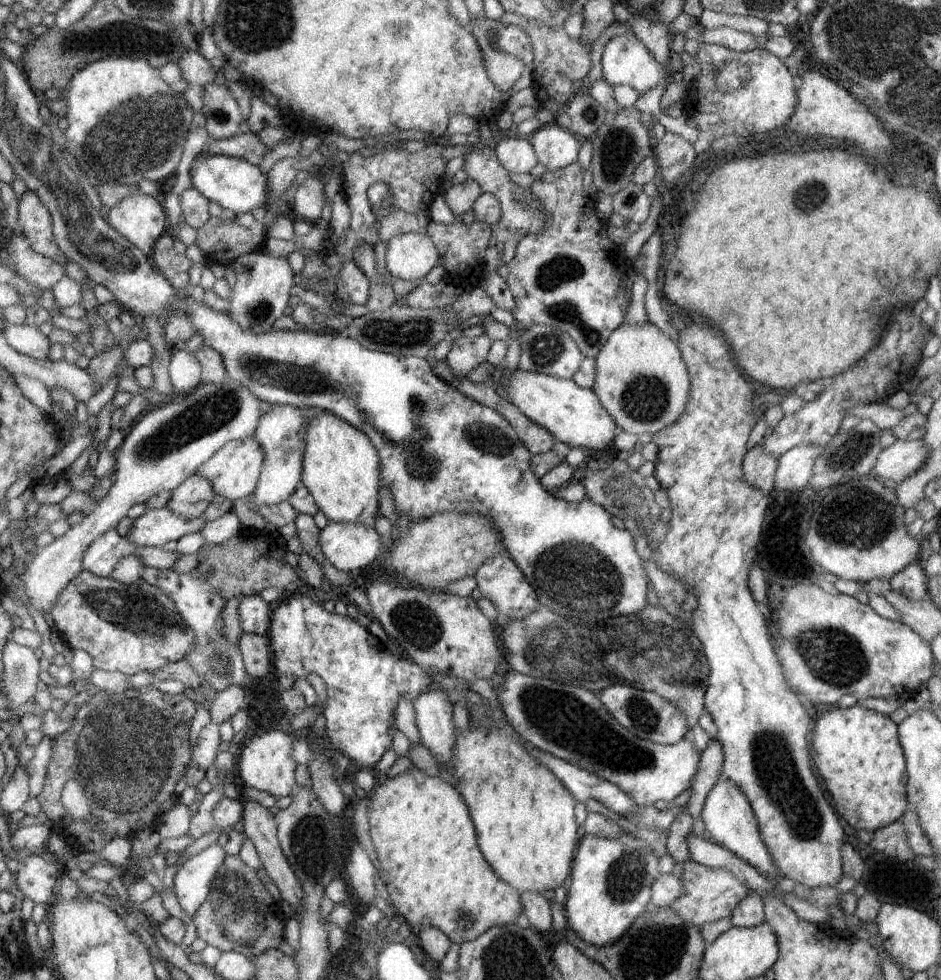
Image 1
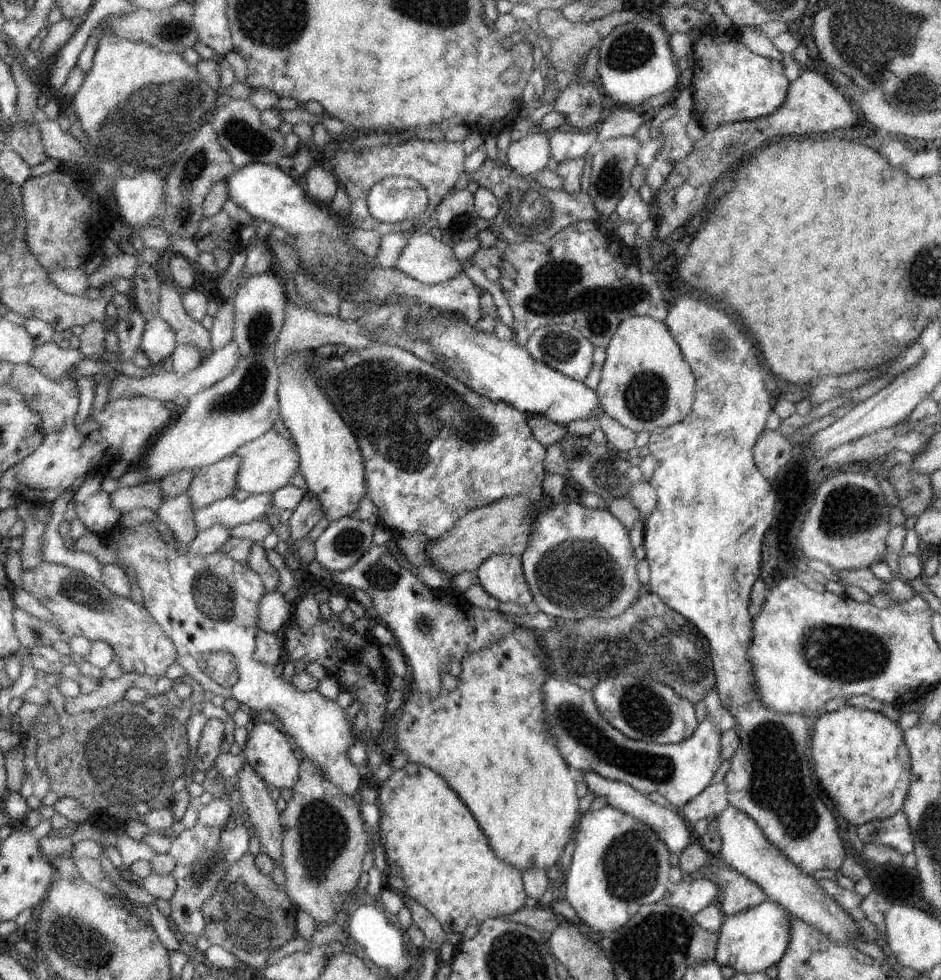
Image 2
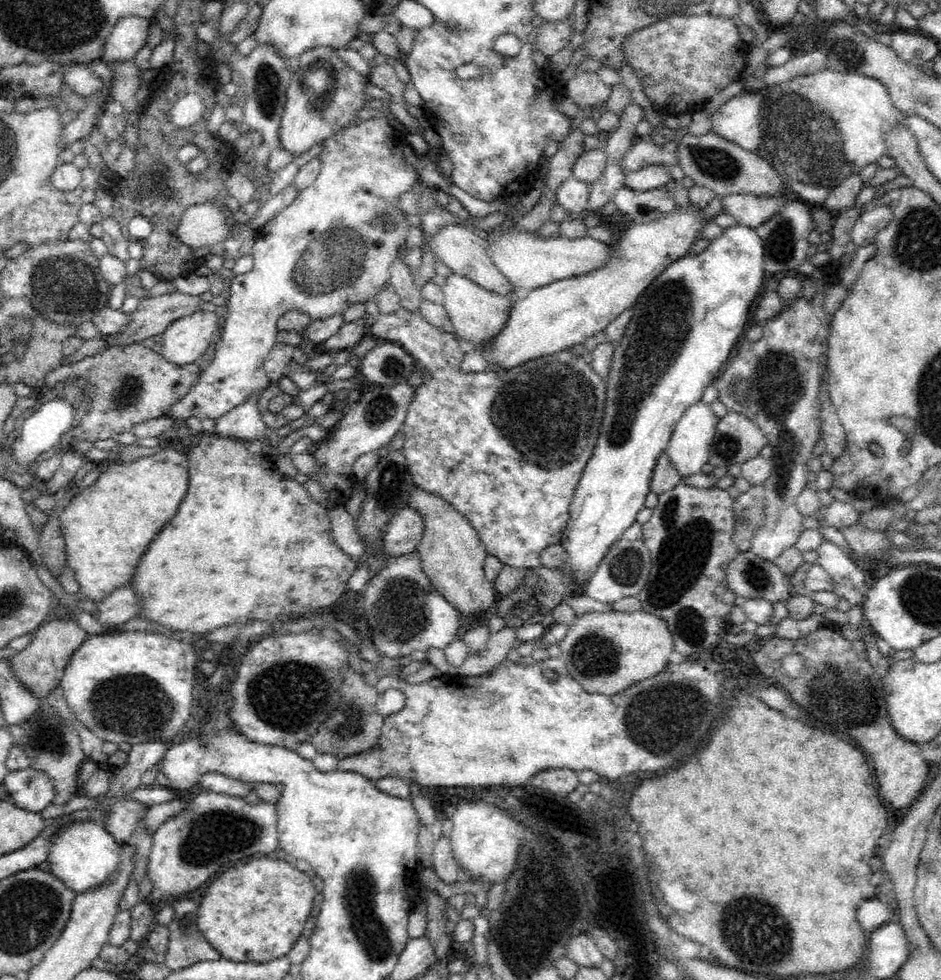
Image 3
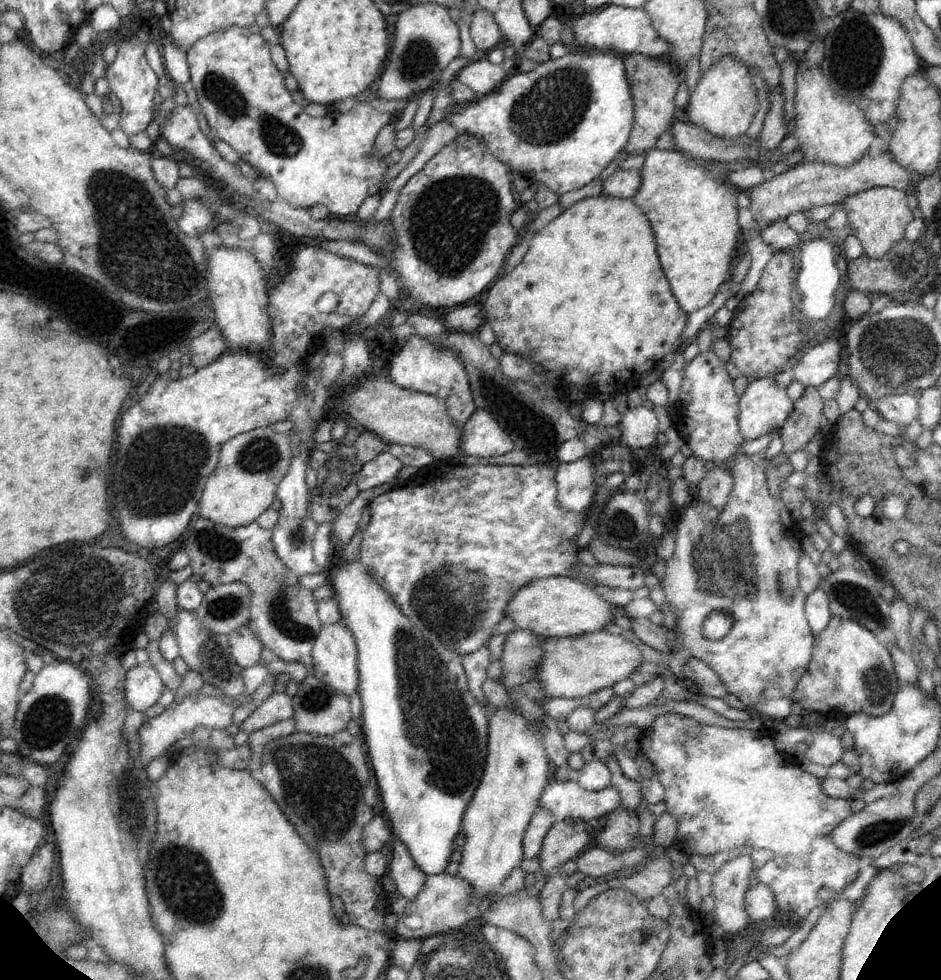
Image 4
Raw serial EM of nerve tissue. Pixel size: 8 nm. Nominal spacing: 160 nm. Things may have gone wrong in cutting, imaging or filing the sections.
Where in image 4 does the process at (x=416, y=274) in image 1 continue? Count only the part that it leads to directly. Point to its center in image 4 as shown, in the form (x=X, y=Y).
(x=333, y=656)

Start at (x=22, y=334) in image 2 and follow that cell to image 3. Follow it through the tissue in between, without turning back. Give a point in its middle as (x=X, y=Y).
(x=554, y=1)

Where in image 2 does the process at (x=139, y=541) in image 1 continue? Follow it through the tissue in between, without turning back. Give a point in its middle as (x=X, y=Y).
(x=230, y=513)

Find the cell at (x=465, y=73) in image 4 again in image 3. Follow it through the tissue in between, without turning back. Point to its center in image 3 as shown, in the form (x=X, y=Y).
(x=363, y=844)

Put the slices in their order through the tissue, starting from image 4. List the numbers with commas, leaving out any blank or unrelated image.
4, 3, 2, 1

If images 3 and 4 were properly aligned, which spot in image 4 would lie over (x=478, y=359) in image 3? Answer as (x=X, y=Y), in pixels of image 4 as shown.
(x=556, y=589)

